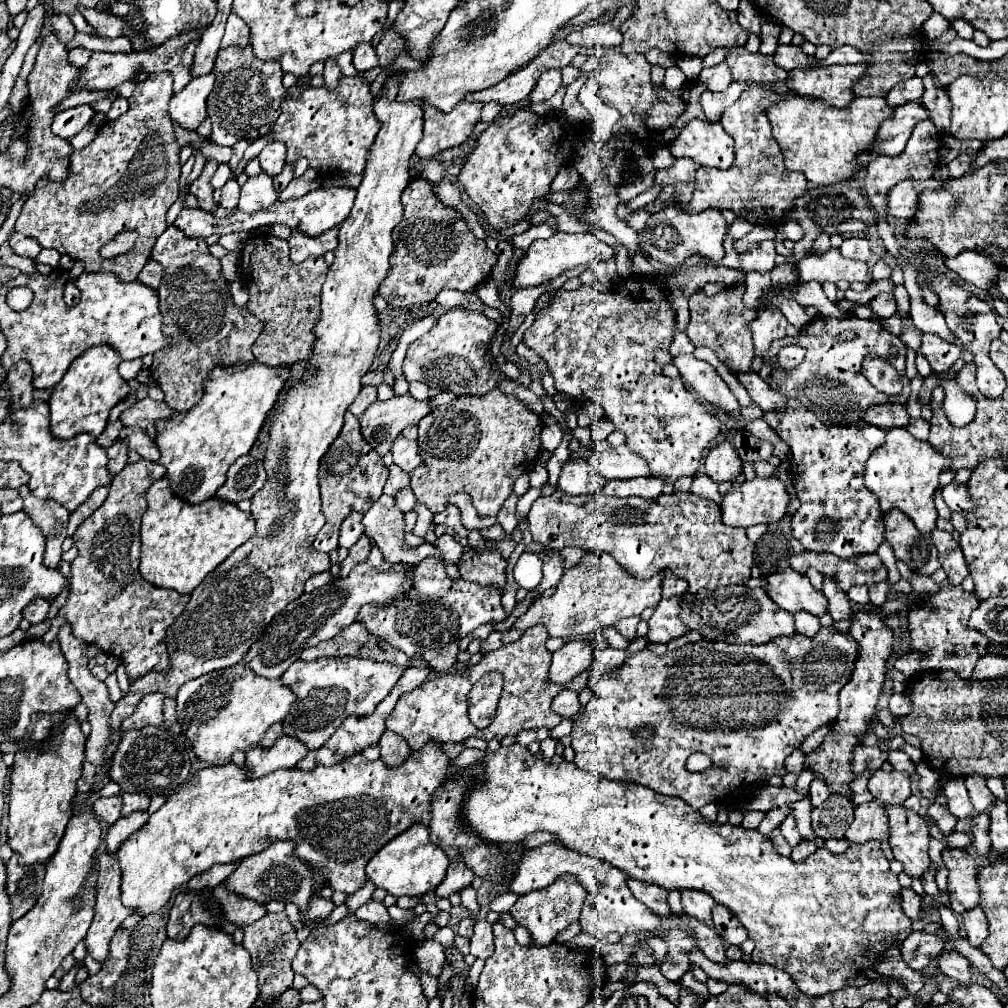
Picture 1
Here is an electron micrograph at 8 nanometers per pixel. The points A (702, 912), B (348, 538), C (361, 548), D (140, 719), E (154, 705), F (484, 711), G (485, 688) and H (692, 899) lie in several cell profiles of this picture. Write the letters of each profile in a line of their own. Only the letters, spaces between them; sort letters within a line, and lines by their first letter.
A H
B
C
D E
F G

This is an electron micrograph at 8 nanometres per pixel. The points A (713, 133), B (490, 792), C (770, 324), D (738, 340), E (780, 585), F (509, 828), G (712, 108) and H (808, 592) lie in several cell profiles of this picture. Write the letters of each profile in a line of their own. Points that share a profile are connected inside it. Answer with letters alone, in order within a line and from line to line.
A
B F
C
D
E H
G

